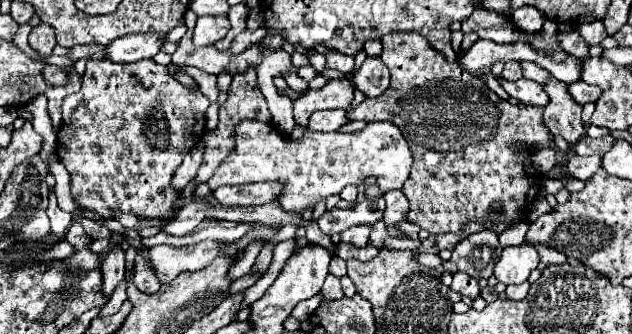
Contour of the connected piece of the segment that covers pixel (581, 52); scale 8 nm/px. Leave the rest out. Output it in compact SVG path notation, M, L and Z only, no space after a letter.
M571 29L569 33L559 33L561 35L561 47L565 47L565 51L569 51L575 57L587 59L589 57L589 45L579 37L579 33L575 29Z

